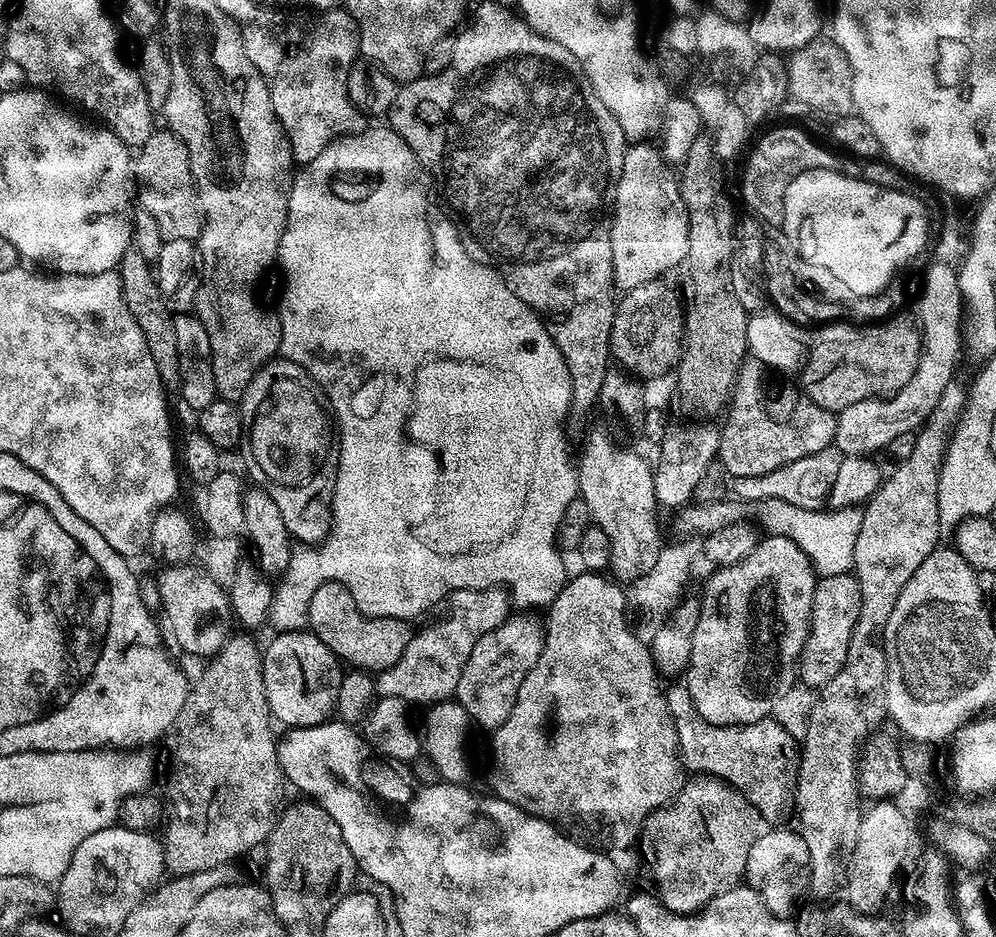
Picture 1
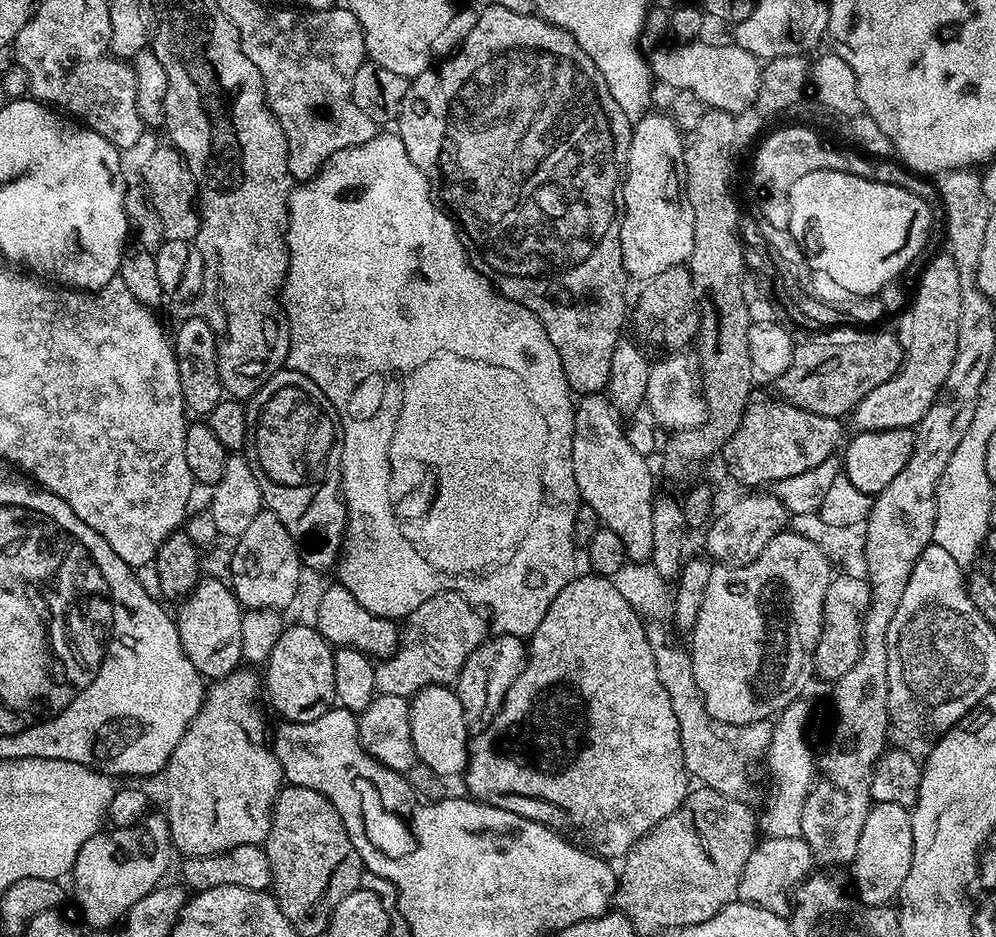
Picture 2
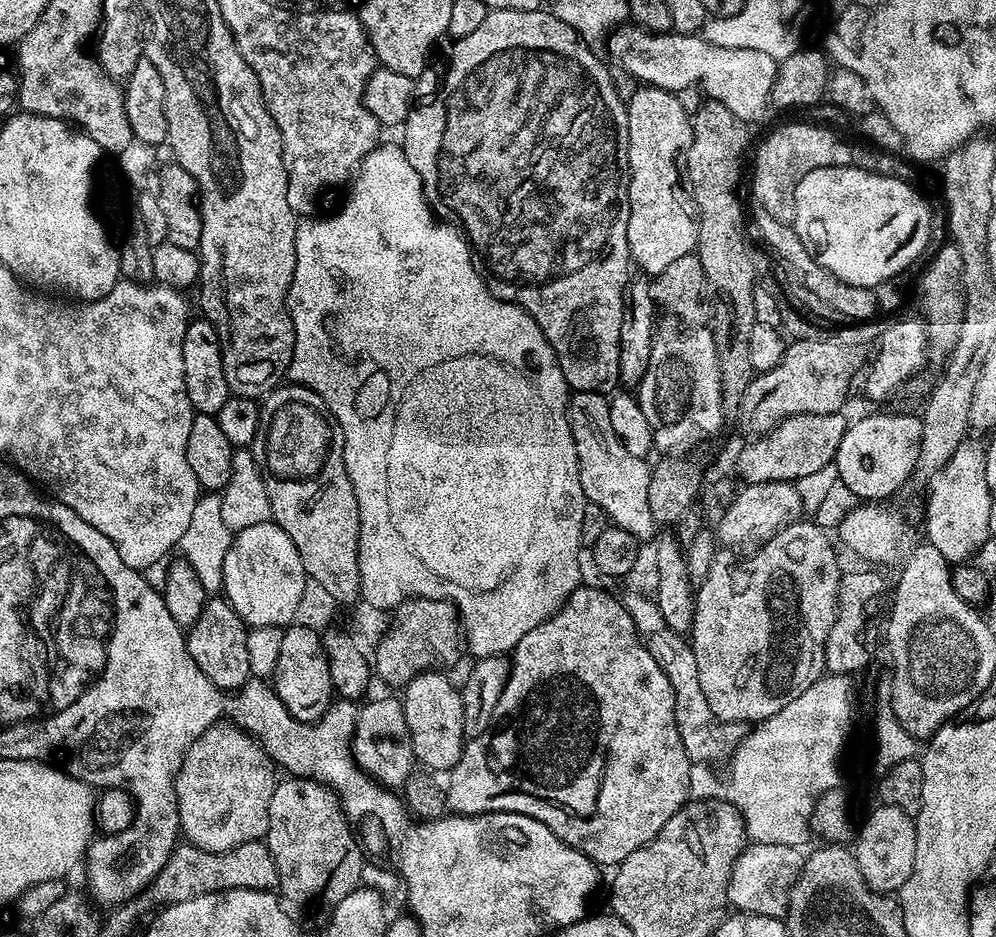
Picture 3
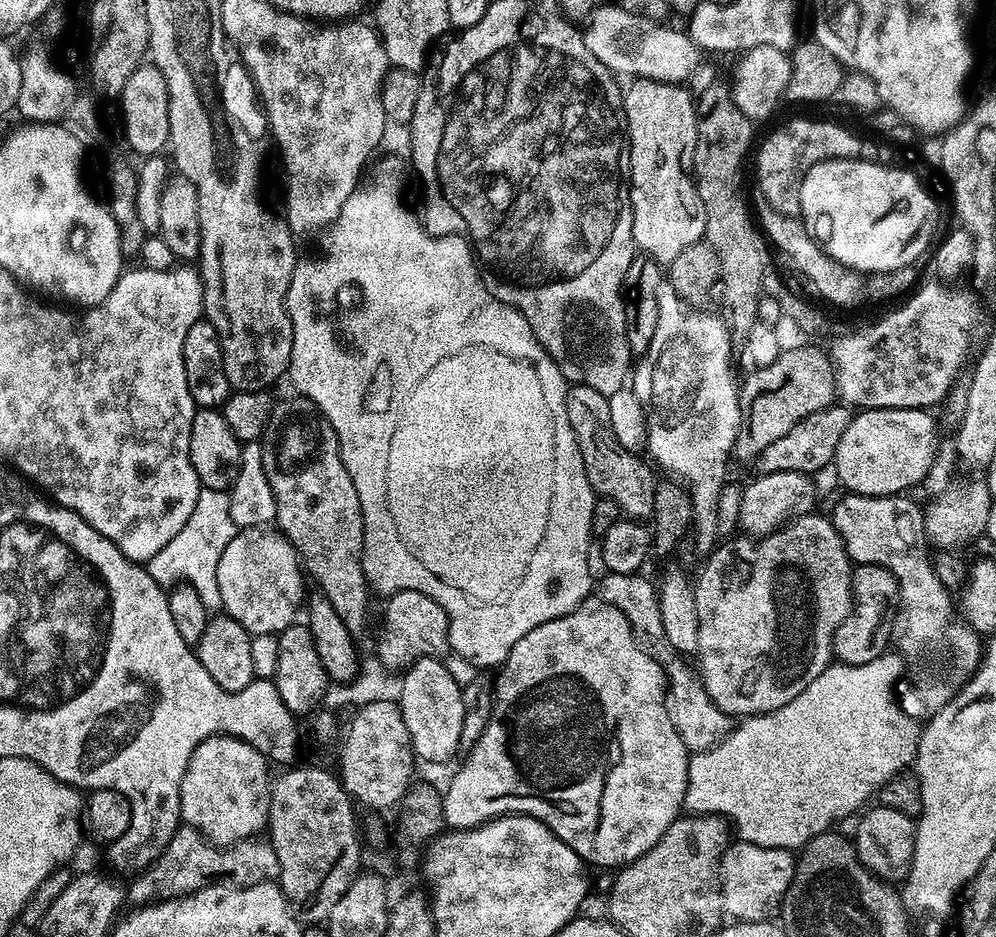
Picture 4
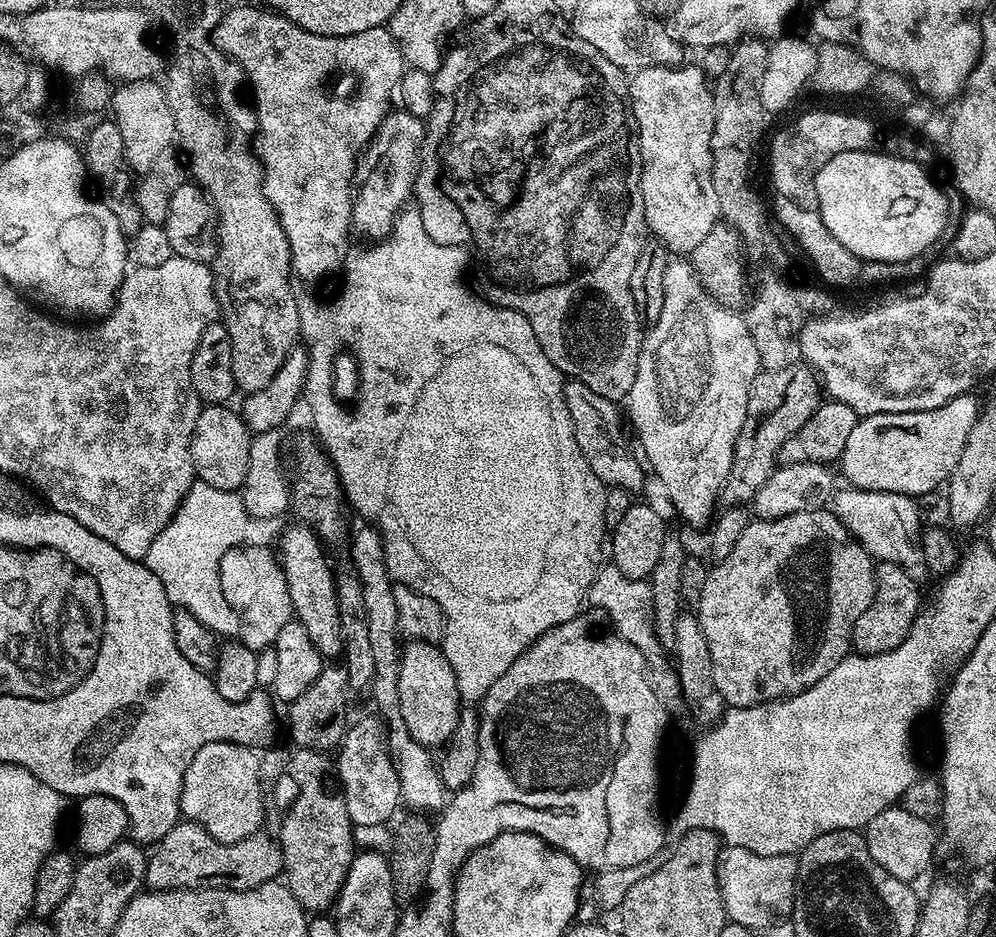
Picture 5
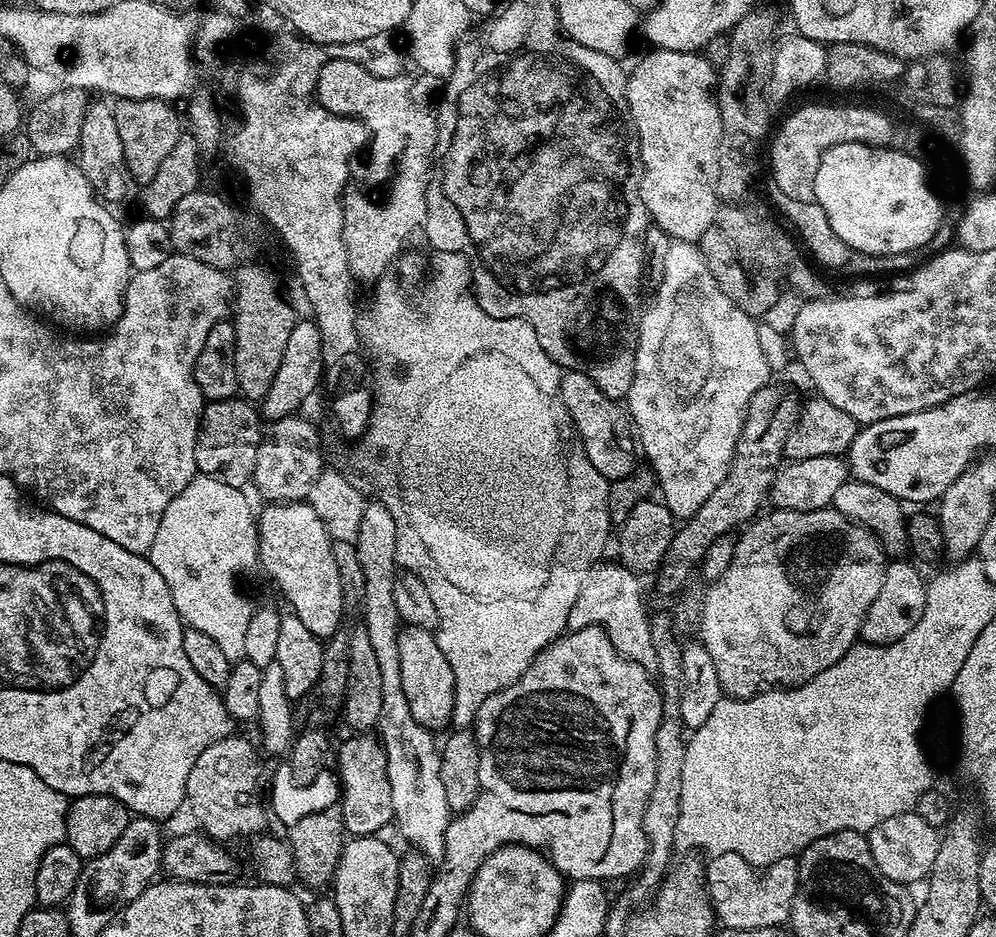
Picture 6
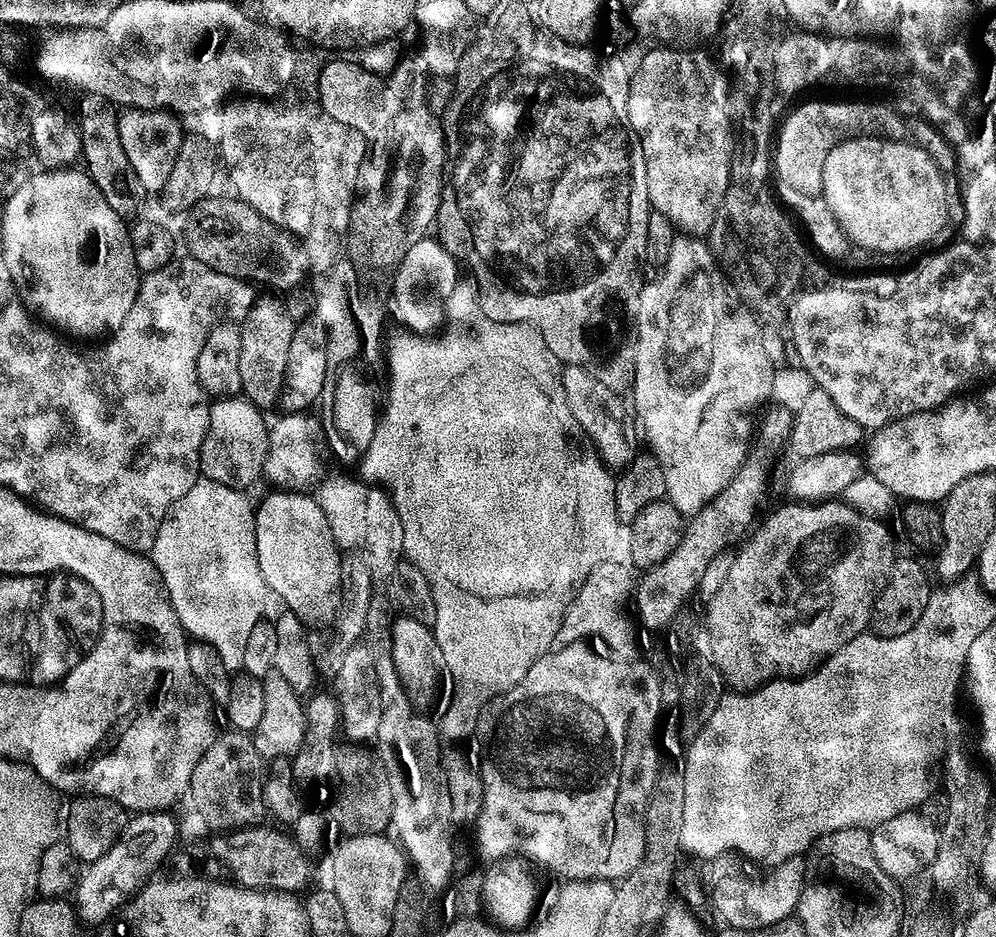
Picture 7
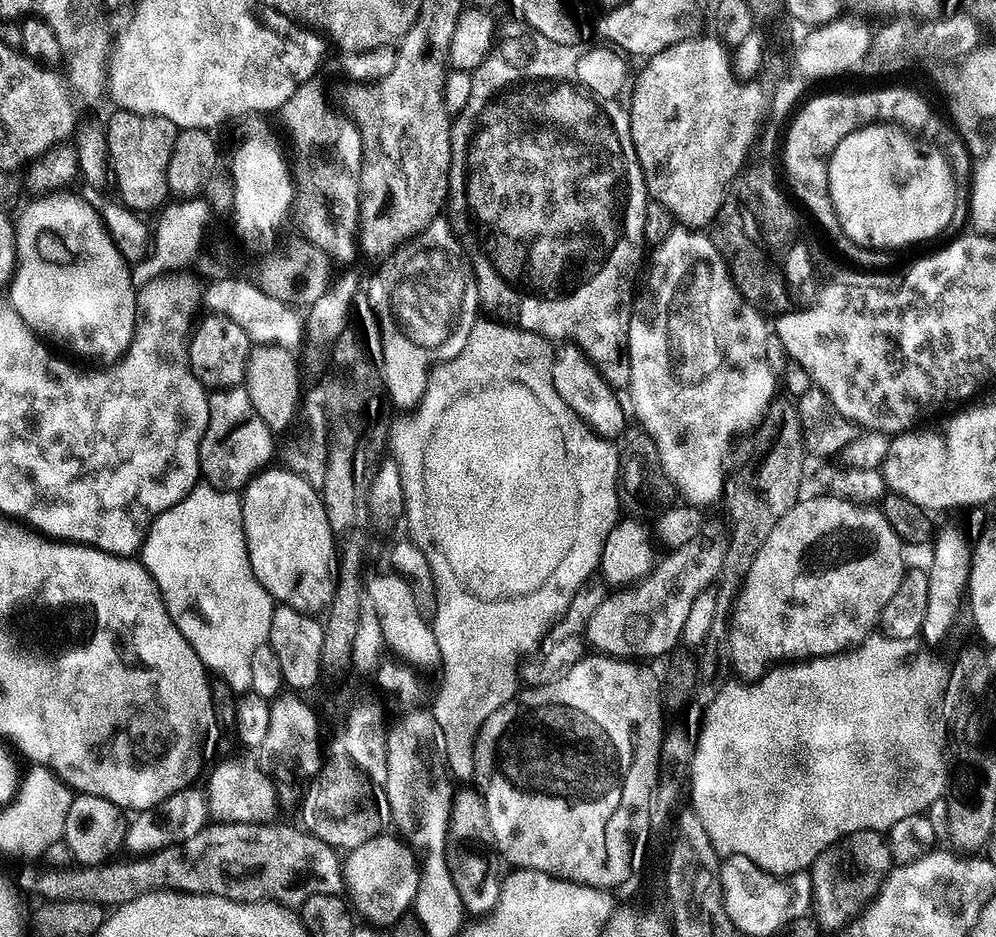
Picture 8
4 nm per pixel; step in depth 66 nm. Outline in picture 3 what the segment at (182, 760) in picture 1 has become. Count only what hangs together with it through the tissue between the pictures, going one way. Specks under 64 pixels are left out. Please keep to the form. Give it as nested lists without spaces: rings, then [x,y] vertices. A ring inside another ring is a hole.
[[[217,722],[211,728],[207,728],[205,732],[198,737],[184,756],[184,761],[180,767],[180,773],[176,776],[176,801],[178,802],[178,818],[180,819],[180,830],[183,839],[189,844],[193,844],[196,848],[204,851],[224,852],[231,848],[239,846],[242,843],[254,843],[263,841],[268,834],[268,819],[270,818],[270,798],[274,794],[278,783],[278,769],[273,764],[271,758],[264,753],[264,746],[259,740],[249,736],[242,728],[237,728],[231,722]]]

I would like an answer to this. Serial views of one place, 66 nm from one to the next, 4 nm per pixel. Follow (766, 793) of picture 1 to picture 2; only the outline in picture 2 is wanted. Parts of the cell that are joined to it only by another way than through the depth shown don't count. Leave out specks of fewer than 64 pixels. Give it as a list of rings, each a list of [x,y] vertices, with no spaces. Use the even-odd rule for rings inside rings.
[[[660,622],[649,623],[644,633],[650,642],[654,662],[658,666],[658,678],[662,686],[666,686],[666,694],[670,694],[670,707],[674,709],[674,718],[678,718],[682,758],[689,777],[696,779],[697,776],[699,783],[705,788],[712,788],[715,792],[727,796],[739,797],[744,794],[740,792],[748,788],[752,763],[759,756],[761,759],[768,751],[768,744],[772,741],[773,721],[766,719],[753,724],[734,726],[710,718],[694,682],[691,651],[687,647],[679,648],[678,645],[672,644],[673,633],[668,633],[662,625],[664,624]]]

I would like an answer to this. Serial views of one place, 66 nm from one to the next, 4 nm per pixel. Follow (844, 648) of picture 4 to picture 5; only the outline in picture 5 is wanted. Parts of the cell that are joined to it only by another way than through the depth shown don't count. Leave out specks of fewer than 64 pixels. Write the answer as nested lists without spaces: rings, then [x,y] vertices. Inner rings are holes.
[[[886,561],[877,563],[875,569],[876,597],[866,614],[862,614],[862,618],[858,618],[852,627],[851,647],[862,656],[877,656],[897,648],[907,638],[913,622],[922,611],[920,592],[908,570]]]

